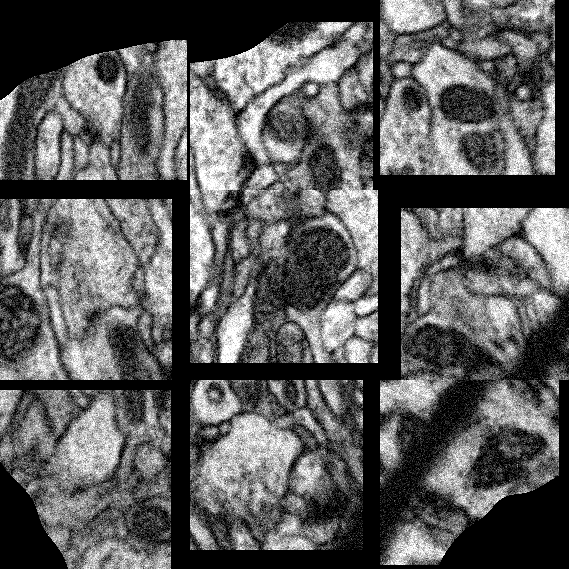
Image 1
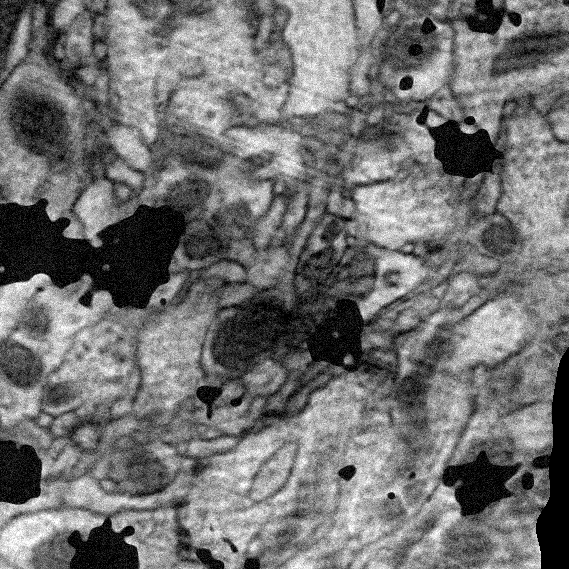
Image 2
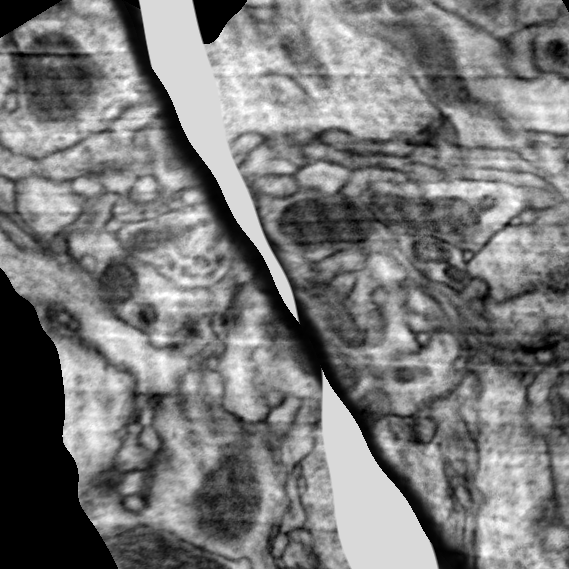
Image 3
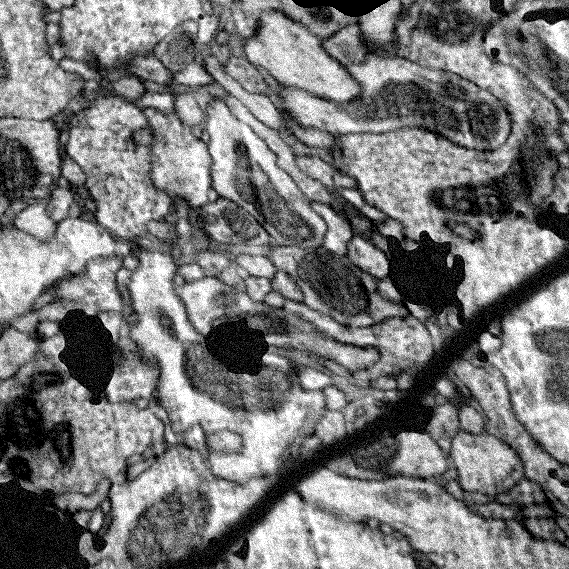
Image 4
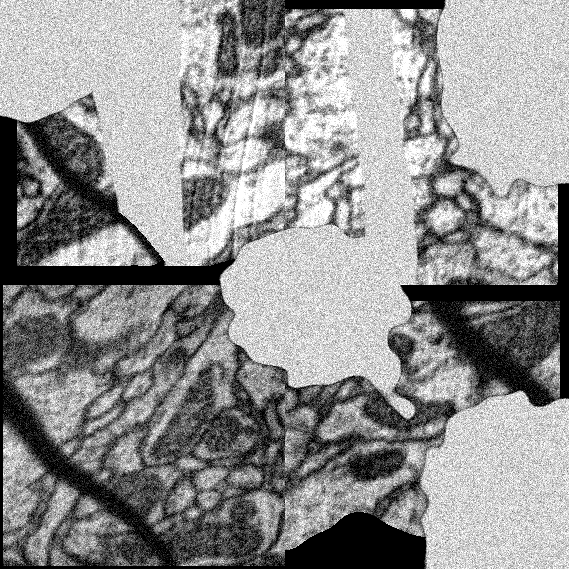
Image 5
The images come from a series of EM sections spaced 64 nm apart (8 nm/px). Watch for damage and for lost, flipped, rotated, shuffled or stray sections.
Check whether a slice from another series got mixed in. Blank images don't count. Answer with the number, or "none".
none

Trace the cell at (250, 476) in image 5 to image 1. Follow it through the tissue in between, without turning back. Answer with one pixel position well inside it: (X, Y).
(336, 397)

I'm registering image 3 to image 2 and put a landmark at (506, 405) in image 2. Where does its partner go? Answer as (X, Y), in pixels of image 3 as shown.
(540, 32)

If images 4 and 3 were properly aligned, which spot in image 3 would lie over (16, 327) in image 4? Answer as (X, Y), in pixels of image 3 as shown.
(464, 503)

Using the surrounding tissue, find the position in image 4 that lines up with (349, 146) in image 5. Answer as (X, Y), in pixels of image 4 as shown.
(112, 218)

